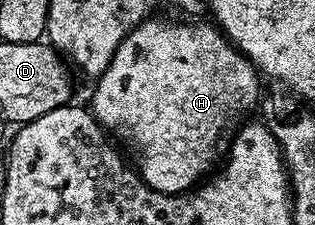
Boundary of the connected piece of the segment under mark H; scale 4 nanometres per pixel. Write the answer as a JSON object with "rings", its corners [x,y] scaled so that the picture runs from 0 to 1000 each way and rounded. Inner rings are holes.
{"rings":[[[476,76],[463,84],[460,98],[438,111],[429,133],[413,138],[406,164],[384,187],[378,218],[365,236],[365,253],[352,262],[352,289],[346,289],[330,329],[305,356],[308,391],[295,404],[289,489],[295,498],[295,524],[333,569],[349,604],[368,609],[368,600],[375,600],[375,609],[422,667],[422,689],[435,702],[435,724],[429,720],[432,756],[463,822],[489,831],[505,858],[571,867],[597,853],[603,840],[622,836],[629,818],[717,702],[746,587],[781,542],[784,516],[778,516],[778,507],[816,458],[816,418],[829,404],[832,356],[822,347],[822,320],[816,302],[806,298],[803,276],[790,267],[771,231],[752,222],[752,213],[730,191],[727,169],[714,160],[714,142],[673,98],[663,98],[667,107],[638,102],[651,93],[546,102],[537,84],[498,80],[502,76]]]}

